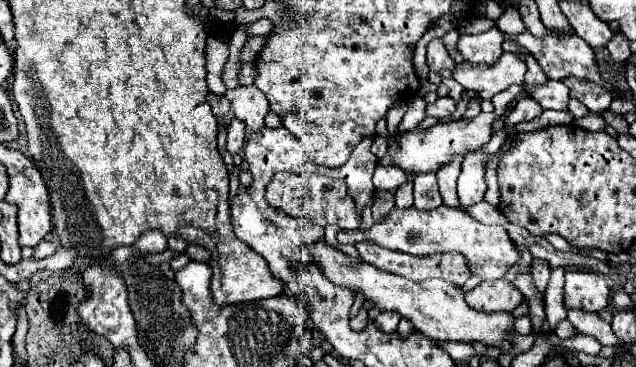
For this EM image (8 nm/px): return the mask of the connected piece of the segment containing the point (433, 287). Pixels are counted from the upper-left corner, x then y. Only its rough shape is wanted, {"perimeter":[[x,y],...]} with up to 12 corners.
{"perimeter":[[325,239],[303,247],[331,283],[397,311],[435,341],[511,349],[511,313],[459,285],[409,281]]}

